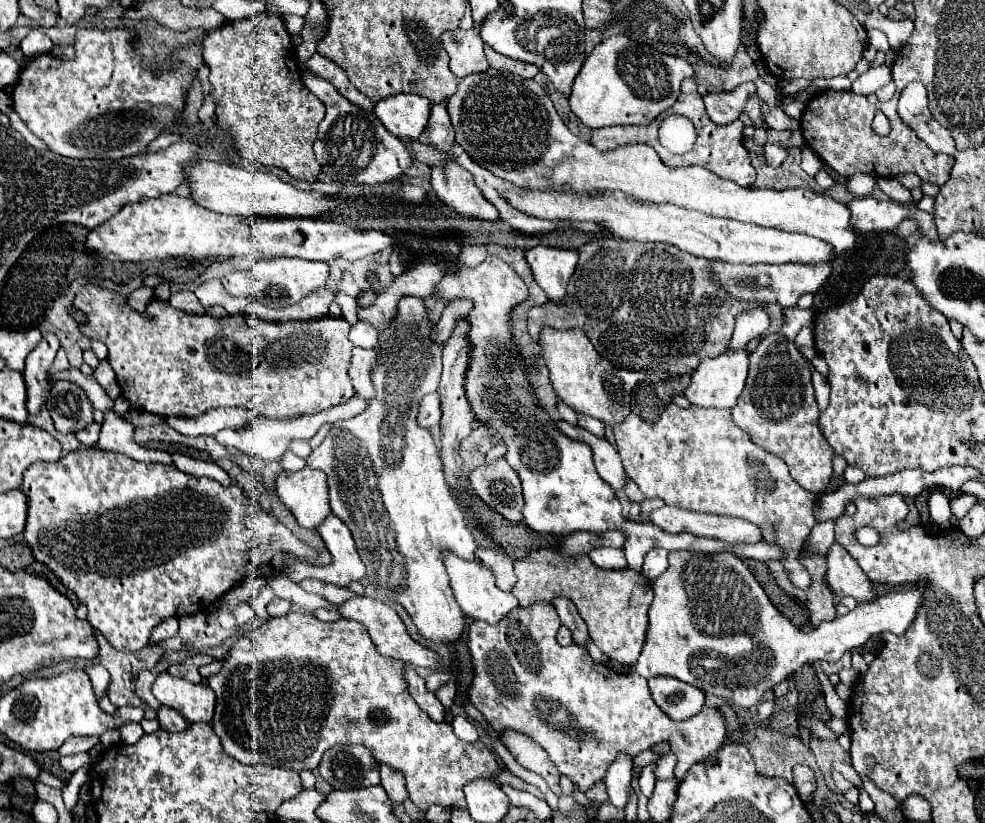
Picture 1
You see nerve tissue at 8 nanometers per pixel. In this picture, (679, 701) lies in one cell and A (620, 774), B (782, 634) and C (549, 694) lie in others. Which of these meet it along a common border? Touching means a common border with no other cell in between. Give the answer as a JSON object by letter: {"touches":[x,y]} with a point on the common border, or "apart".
{"A":"apart","B":{"touches":[680,681]},"C":{"touches":[666,713]}}

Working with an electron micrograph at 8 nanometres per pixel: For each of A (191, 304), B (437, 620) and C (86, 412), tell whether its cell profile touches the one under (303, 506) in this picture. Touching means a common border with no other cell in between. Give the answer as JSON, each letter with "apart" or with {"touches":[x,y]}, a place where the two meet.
{"A":"apart","B":{"touches":[327,485]},"C":"apart"}

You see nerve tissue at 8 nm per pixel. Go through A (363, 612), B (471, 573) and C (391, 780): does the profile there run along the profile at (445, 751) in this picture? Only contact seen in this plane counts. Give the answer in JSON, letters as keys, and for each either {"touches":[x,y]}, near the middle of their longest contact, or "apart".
{"A":{"touches":[372,640]},"B":"apart","C":{"touches":[397,770]}}

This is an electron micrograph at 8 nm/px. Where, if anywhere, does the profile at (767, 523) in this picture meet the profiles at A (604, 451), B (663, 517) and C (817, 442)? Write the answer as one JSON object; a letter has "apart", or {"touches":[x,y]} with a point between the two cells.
{"A":{"touches":[620,458]},"B":{"touches":[720,514]},"C":{"touches":[771,453]}}

